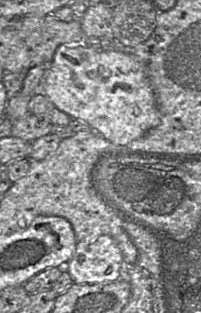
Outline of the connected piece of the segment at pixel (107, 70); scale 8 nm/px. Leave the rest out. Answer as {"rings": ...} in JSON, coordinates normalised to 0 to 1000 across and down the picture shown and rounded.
{"rings":[[[408,137],[299,144],[234,211],[204,291],[279,345],[438,393],[537,450],[622,466],[796,396],[796,361],[716,208],[652,173],[488,163]]]}

